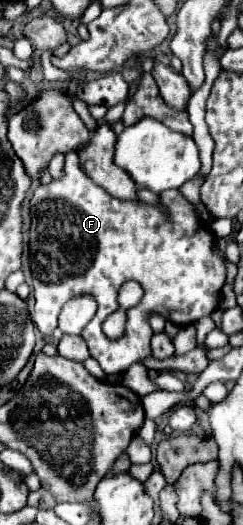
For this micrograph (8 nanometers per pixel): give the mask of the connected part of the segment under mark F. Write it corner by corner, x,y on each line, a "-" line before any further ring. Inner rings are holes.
68,153
68,155
66,155
64,169
62,169
62,177
54,179
54,181
48,183
48,185
38,185
38,187
34,189
32,199
30,199
30,271
32,271
32,285
34,285
34,287
32,287
32,289
34,289
32,293
34,293
34,299
36,299
36,303
34,303
34,307
32,307
32,313
30,313
32,323
36,323
36,327
40,329
40,333
48,337
48,335
52,335
52,331
56,329
58,313
60,313
62,305
64,305
70,297
80,295
80,293
90,293
90,295
94,295
96,301
98,301
98,311
96,311
96,315
92,317
92,321
84,327
84,341
86,341
86,345
88,345
88,349
90,349
90,355
100,363
100,367
102,367
108,375
124,373
132,363
151,356
151,349
144,348
144,342
149,343
152,337
152,329
150,329
150,323
148,323
148,319
150,319
152,313
162,315
166,321
170,321
170,323
174,323
174,325
190,325
190,323
196,323
196,321
202,319
202,317
208,317
208,315
210,315
214,309
218,309
218,305
220,305
220,291
222,291
224,279
226,279
226,265
224,265
222,257
220,257
218,251
216,251
216,241
214,241
216,237
214,237
214,233
210,231
210,227
206,227
206,225
194,215
194,205
192,205
190,201
186,201
186,199
180,195
180,191
164,191
164,193
160,193
158,199
160,199
160,201
158,201
156,205
148,205
148,203
134,201
134,199
122,201
122,199
110,197
102,187
98,187
98,185
80,169
80,165
78,165
78,155
74,155
74,153
-
130,279
134,279
134,281
138,281
138,283
142,285
144,297
140,299
138,305
134,305
134,307
130,307
130,309
126,311
126,331
124,331
122,337
118,337
118,339
112,341
112,339
108,339
108,337
104,335
102,323
106,321
106,317
108,317
110,313
118,311
118,307
120,307
120,305
118,305
118,289
120,289
122,283
126,283
126,281
130,281

